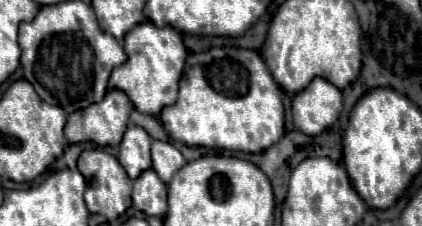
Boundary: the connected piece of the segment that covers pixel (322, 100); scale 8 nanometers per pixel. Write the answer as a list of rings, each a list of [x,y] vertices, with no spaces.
[[[315,77],[293,99],[293,121],[305,135],[319,135],[329,129],[343,109],[341,91],[327,79]]]

